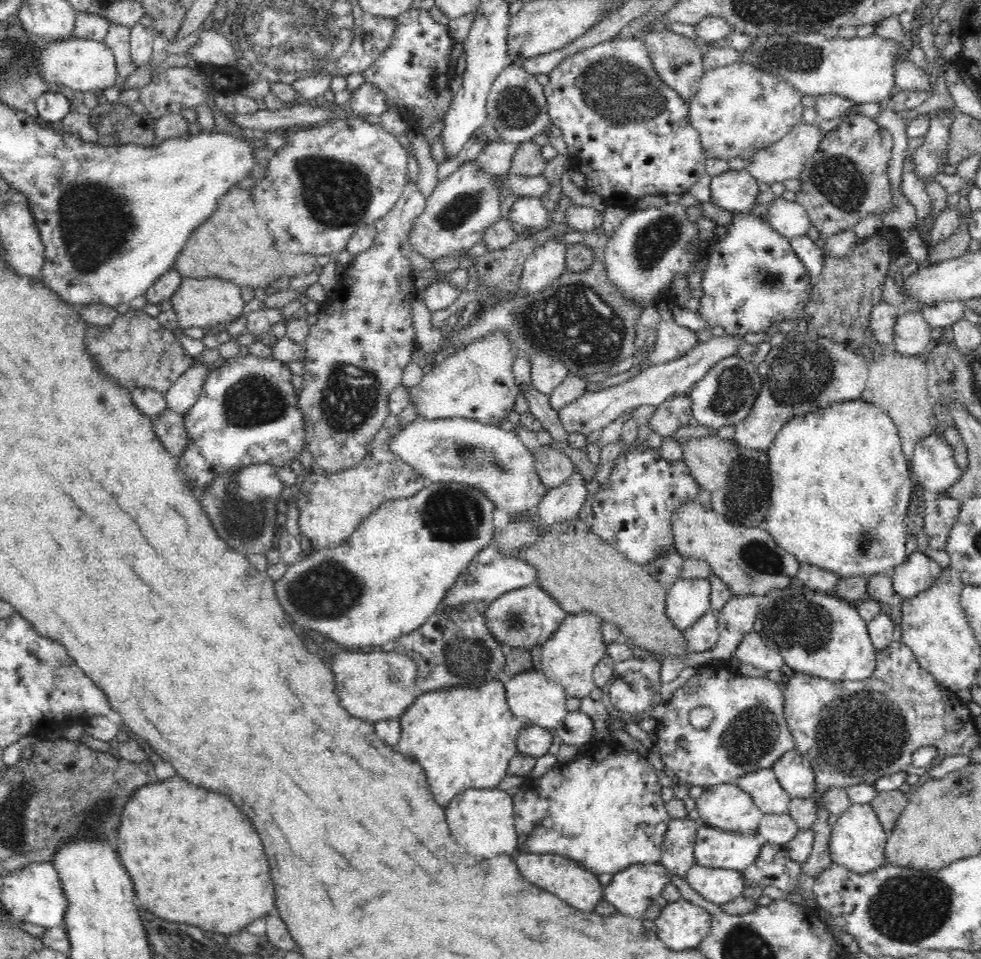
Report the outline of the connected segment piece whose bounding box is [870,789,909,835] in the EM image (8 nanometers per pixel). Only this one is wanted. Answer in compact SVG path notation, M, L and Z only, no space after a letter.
M900 789L892 792L878 792L870 802L888 835L896 830L896 824L909 804L908 795L909 793L904 793Z

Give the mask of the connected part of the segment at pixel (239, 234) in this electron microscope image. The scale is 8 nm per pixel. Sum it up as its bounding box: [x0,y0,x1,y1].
[174,188,318,290]

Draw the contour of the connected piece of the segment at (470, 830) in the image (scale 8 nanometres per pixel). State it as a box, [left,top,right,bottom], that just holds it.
[446,787,518,858]

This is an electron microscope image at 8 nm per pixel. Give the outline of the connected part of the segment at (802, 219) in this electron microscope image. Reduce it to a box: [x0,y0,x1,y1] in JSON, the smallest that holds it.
[766,197,812,238]

